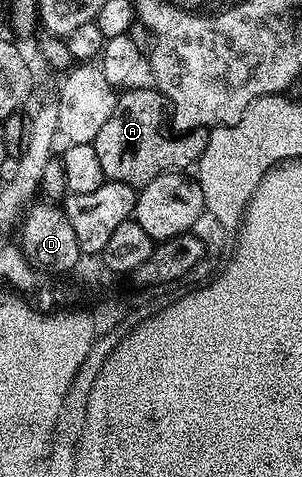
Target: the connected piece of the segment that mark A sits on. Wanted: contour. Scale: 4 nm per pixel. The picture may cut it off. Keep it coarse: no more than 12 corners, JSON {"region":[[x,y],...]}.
{"region":[[124,89],[93,143],[104,179],[142,188],[190,171],[208,131],[180,134],[163,95]]}

